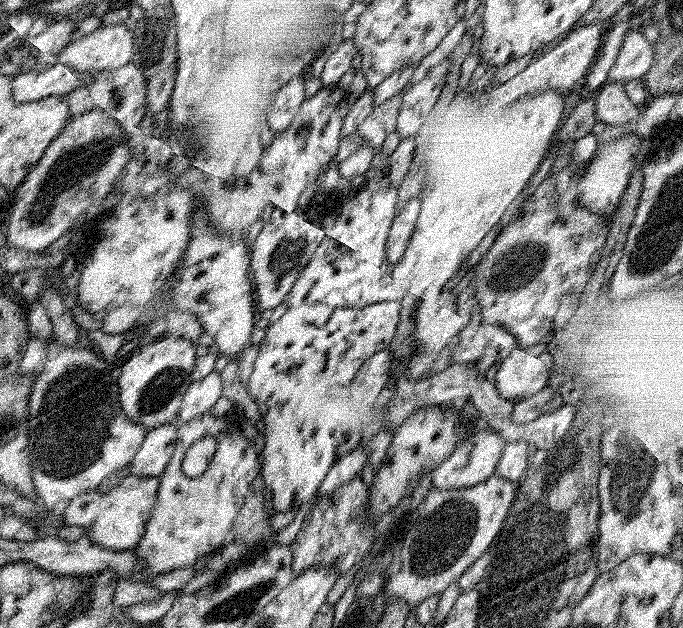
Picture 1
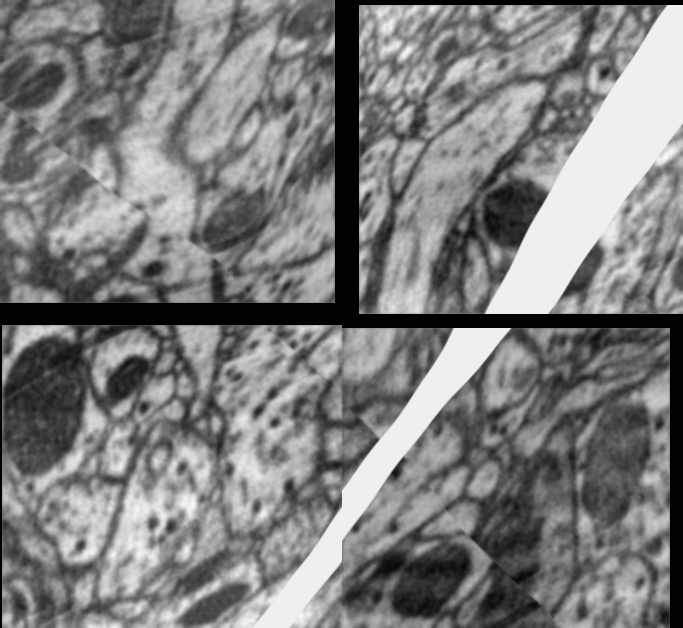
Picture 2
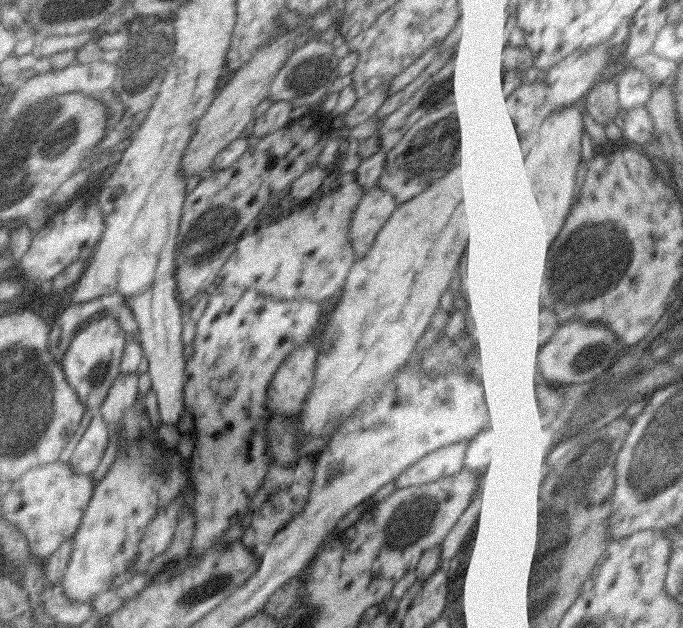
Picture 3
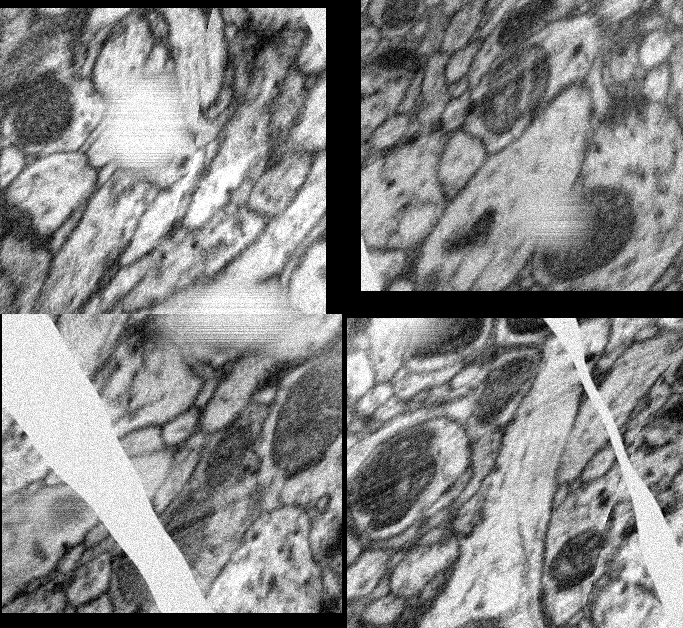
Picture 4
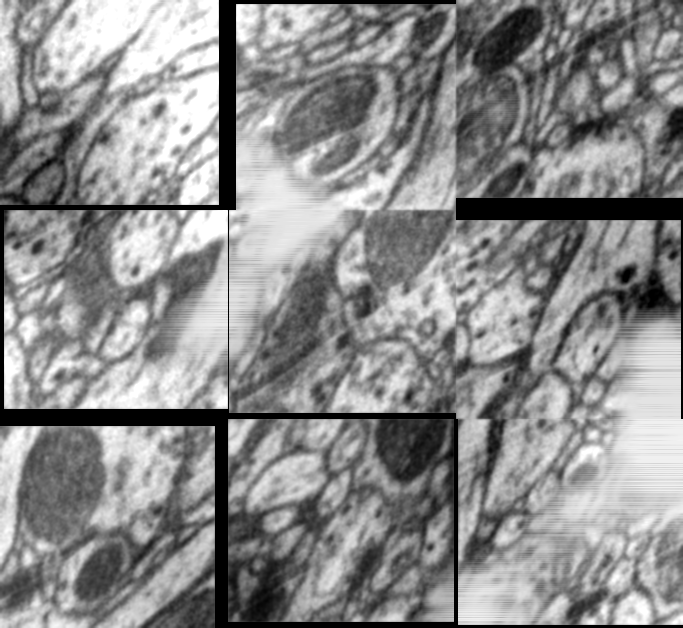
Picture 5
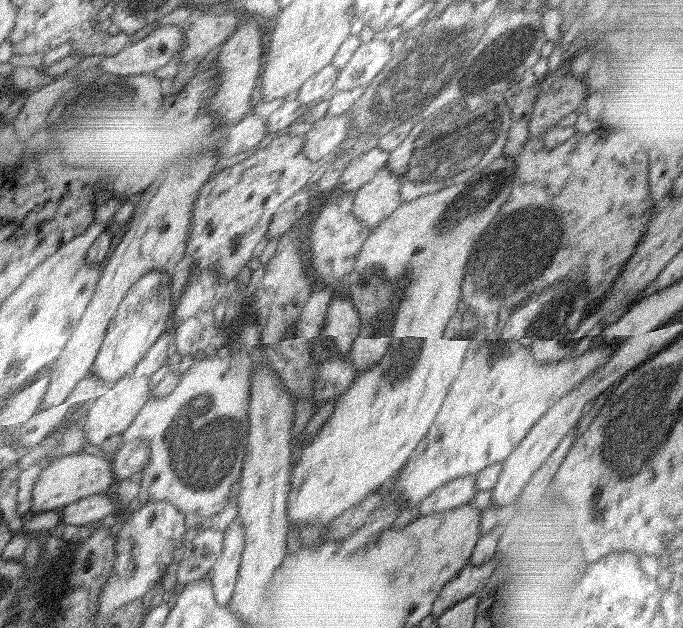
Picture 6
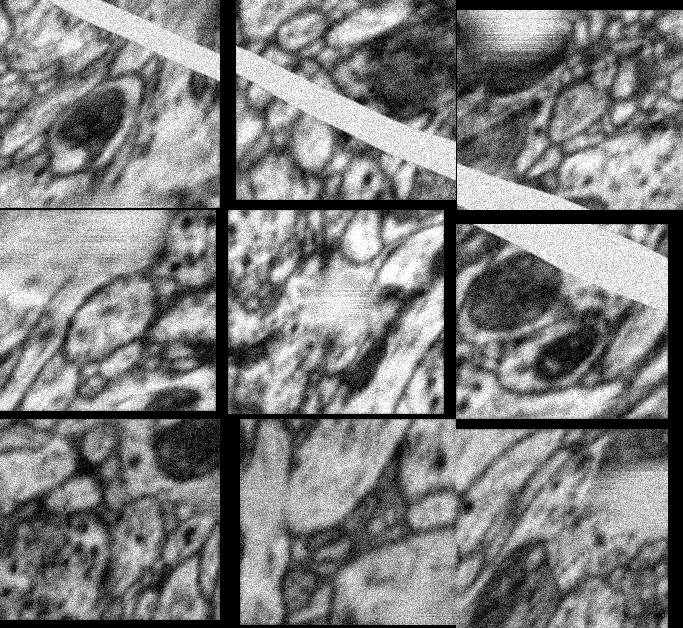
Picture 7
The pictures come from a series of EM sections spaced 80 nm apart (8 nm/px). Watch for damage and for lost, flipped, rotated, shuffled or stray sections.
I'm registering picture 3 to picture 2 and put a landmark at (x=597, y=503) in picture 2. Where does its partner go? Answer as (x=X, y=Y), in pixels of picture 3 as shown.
(x=640, y=480)

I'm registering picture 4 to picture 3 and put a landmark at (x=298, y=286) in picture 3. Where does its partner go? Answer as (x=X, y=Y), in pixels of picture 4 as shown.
(x=391, y=230)

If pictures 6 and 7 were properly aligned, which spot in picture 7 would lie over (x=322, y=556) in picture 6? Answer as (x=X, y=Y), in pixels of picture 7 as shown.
(x=322, y=555)

